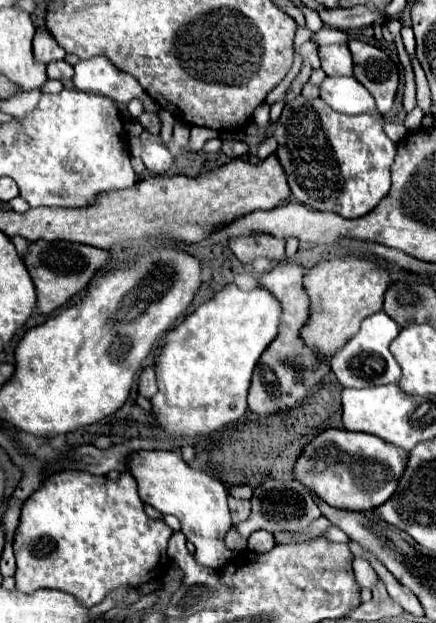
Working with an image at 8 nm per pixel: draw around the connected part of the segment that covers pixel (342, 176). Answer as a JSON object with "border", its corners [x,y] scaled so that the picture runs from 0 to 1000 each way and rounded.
{"border":[[[681,156],[667,172],[649,175],[631,223],[640,230],[635,252],[658,278],[658,291],[677,319],[704,332],[727,339],[764,339],[791,352],[819,352],[842,345],[888,310],[897,300],[892,268],[906,255],[911,233],[883,217],[878,194],[856,185],[791,185],[755,175],[732,156],[709,162],[700,156]]]}

